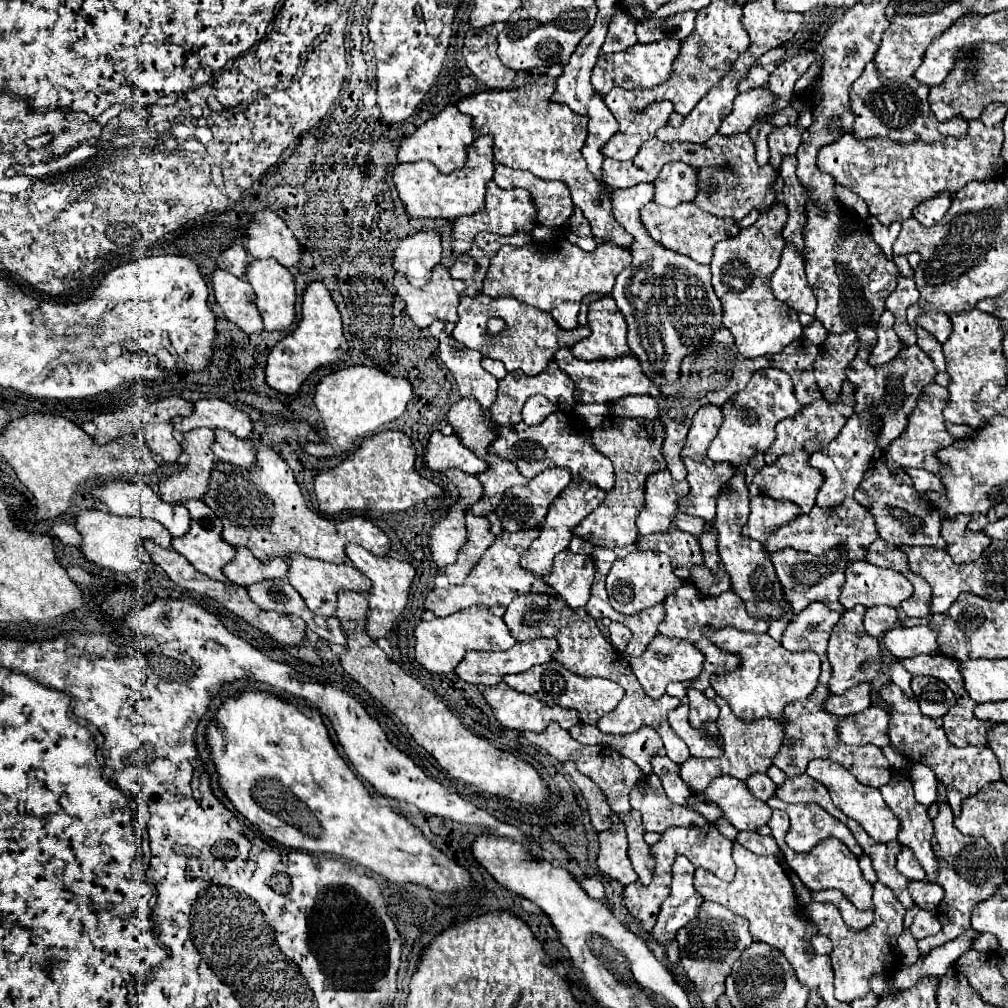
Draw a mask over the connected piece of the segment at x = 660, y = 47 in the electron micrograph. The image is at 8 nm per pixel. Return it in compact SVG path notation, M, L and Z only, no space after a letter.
M668 38L664 42L652 42L652 44L636 44L624 52L616 54L600 54L596 68L592 70L592 86L600 90L600 94L608 94L610 88L622 86L626 90L634 88L652 88L670 78L672 74L672 64L676 56L680 54L680 44L674 38Z

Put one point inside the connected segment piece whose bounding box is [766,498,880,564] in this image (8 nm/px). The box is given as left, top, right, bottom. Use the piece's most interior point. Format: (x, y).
(850, 528)

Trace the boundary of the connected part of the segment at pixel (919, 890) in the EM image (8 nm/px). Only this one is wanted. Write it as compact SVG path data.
M928 880L908 882L908 890L910 890L910 896L914 898L914 902L924 910L936 910L940 900L944 898L944 888L940 888L934 882L928 882Z

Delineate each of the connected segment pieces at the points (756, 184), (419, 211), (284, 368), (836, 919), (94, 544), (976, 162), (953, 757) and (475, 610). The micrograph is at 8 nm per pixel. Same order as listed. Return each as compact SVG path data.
M714 134L704 144L660 142L658 138L652 138L644 142L640 152L628 162L616 162L612 158L606 158L604 182L608 182L614 188L628 188L638 182L654 182L662 166L668 162L686 162L688 166L698 170L700 184L698 184L698 194L694 198L694 204L714 216L742 220L752 208L756 208L758 212L764 212L776 200L774 192L770 190L770 184L776 180L778 172L772 170L770 164L764 168L756 164L754 144L748 138L748 134L730 134L730 136Z
M478 136L468 146L468 164L464 170L452 174L440 174L428 162L416 164L400 164L394 170L394 184L398 188L400 200L406 206L408 216L412 218L448 218L454 220L458 216L468 216L478 210L484 210L484 194L486 186L494 174L494 142L492 136Z
M312 282L306 292L304 292L304 302L302 302L302 320L298 328L280 340L272 352L268 354L266 362L266 382L270 388L284 396L294 396L298 394L300 386L304 380L314 372L316 368L330 364L338 360L342 354L348 352L348 342L342 332L342 318L336 308L336 302L332 300L330 292L322 282Z
M880 882L874 884L874 922L870 930L852 930L840 916L840 910L834 904L820 904L812 902L806 906L808 916L816 922L818 932L826 936L832 942L832 970L834 970L834 988L836 998L840 1002L852 1002L856 998L862 998L870 992L870 980L878 974L884 974L891 970L892 965L900 954L897 943L898 936L902 934L902 920L904 920L904 908L900 902L896 902L892 890Z
M82 510L76 516L76 528L82 534L82 552L84 556L94 562L100 568L108 568L112 572L152 572L154 564L152 558L148 556L146 548L142 546L142 540L148 538L156 542L162 548L172 548L172 536L170 532L160 526L154 520L148 518L124 518L124 516L114 516L106 514L102 510Z
M970 120L970 130L964 138L944 138L936 144L922 144L914 142L910 146L900 146L882 138L868 138L868 140L856 140L854 134L844 134L840 140L824 146L818 154L818 168L822 172L828 172L834 176L834 180L852 192L856 192L866 204L872 216L876 216L884 226L890 226L892 222L904 222L912 216L914 208L922 204L924 200L930 200L934 194L940 192L956 194L960 192L968 182L978 180L986 182L992 178L1002 178L1004 174L1004 162L1000 162L1000 146L1004 142L1002 128L988 130L980 120Z
M886 684L880 690L880 696L886 704L892 706L892 712L890 712L892 722L890 722L890 728L888 728L892 746L902 748L902 752L912 762L922 762L936 774L936 778L946 786L948 804L952 806L954 814L960 814L960 802L964 798L968 798L968 794L976 794L976 790L980 790L980 786L1000 780L998 758L994 756L994 752L988 746L984 746L984 748L978 748L978 746L956 748L954 744L950 744L946 740L946 734L942 730L942 722L920 714L920 708L918 708L916 700L910 700L894 684Z
M472 606L450 614L446 618L434 618L430 622L420 622L414 630L416 636L416 660L428 672L454 672L466 652L472 650L508 650L516 644L516 640L508 634L508 626L502 618L490 614L486 606Z

